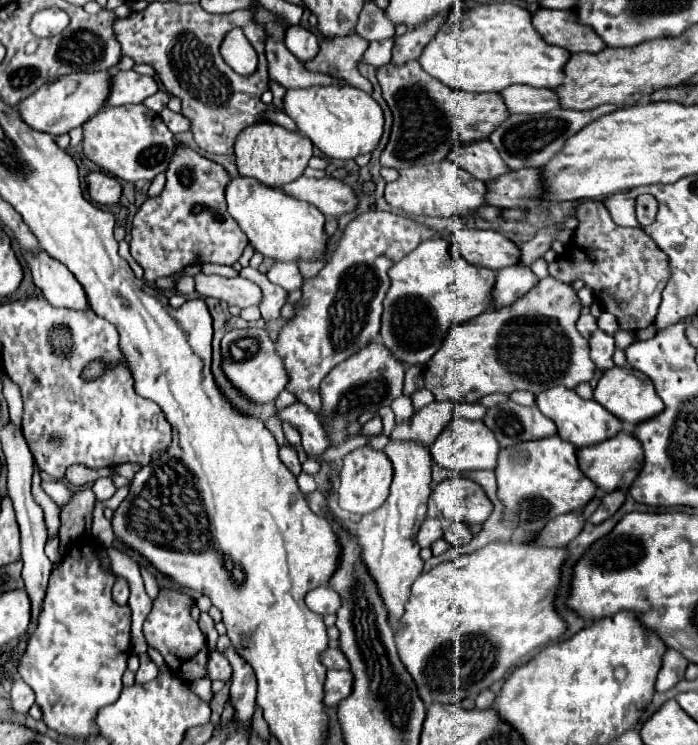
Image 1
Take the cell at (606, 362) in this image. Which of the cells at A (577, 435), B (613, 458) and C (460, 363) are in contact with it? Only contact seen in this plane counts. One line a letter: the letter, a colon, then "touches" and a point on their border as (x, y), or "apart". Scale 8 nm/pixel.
A: apart
B: apart
C: touches (589, 354)

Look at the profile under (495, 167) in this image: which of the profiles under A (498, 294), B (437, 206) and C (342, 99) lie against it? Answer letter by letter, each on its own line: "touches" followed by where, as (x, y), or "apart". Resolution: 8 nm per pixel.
A: apart
B: touches (466, 170)
C: apart

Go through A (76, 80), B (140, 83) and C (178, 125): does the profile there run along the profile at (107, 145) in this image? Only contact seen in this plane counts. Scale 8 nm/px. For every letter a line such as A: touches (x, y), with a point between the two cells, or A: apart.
A: touches (93, 115)
B: touches (123, 103)
C: touches (165, 125)

